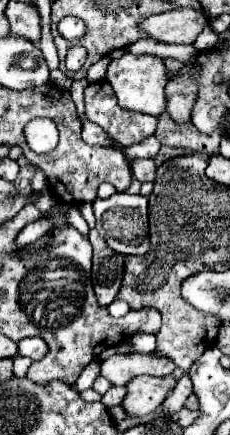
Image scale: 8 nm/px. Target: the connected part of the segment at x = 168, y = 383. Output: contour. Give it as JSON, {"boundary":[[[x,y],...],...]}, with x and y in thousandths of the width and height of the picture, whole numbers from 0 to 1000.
{"boundary":[[[600,864],[565,874],[557,883],[557,906],[539,915],[539,943],[565,956],[643,956],[670,952],[739,897],[765,887],[765,869],[713,864],[713,869],[670,869],[670,864]]]}

